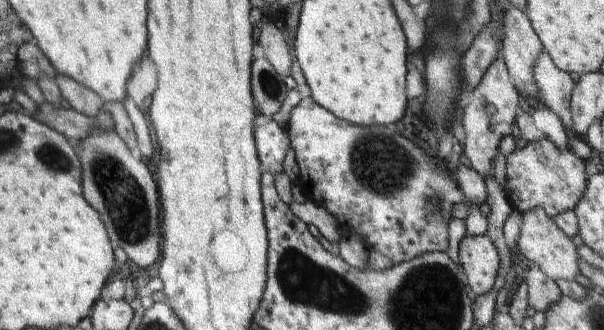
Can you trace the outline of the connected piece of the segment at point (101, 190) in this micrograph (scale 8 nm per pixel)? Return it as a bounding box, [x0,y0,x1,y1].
[78,130,160,270]

